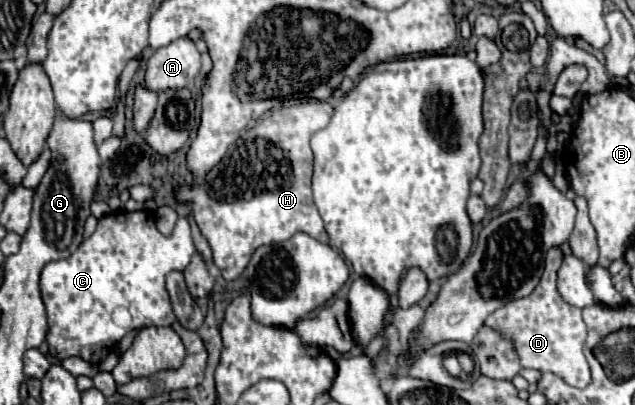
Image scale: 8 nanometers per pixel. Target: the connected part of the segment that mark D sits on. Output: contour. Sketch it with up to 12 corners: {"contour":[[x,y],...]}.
{"contour":[[552,247],[538,287],[484,325],[514,343],[522,367],[584,389],[582,309],[566,303]]}

